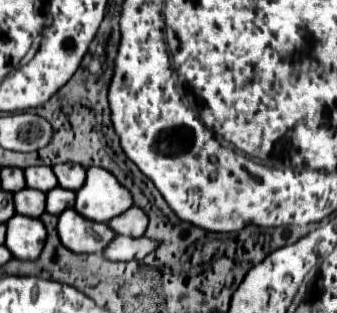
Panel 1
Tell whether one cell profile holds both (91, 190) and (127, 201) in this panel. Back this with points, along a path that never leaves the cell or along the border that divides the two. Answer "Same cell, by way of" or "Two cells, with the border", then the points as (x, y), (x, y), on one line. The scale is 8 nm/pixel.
Same cell, by way of (109, 199)

